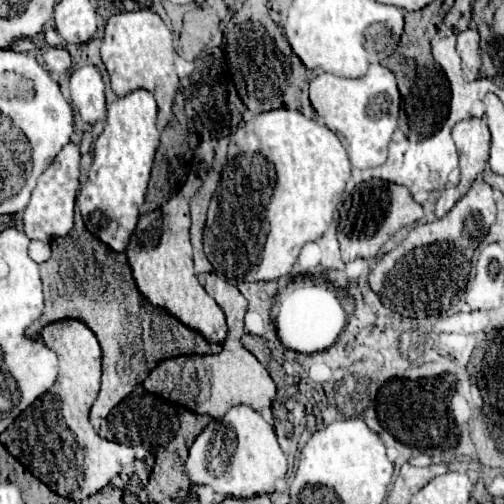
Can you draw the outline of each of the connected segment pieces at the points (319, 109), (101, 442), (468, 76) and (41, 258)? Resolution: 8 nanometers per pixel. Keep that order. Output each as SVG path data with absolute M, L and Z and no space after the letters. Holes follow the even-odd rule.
M378 63L370 65L368 73L358 79L344 79L332 73L320 73L310 81L310 101L322 123L336 133L344 145L348 159L358 169L378 167L386 161L388 143L396 129L400 93L394 73Z
M62 319L42 329L42 341L50 349L54 349L62 361L62 371L56 379L56 385L48 393L44 393L44 403L50 403L52 415L56 415L56 421L62 421L60 427L56 429L60 431L60 447L64 447L64 457L82 471L80 491L84 491L84 495L80 495L80 499L98 493L102 487L106 487L110 481L116 479L120 481L123 492L129 477L122 472L122 465L120 465L120 457L118 457L120 445L114 441L102 439L90 425L90 407L100 391L100 375L102 375L102 369L100 369L102 351L96 335L86 323L78 319ZM56 395L60 397L62 403L60 401L54 403Z
M466 29L458 33L458 53L462 57L462 73L466 81L474 81L480 75L480 35L476 29Z
M32 241L30 257L32 257L36 263L48 261L48 259L50 259L50 247L48 247L48 243L44 243L44 241Z

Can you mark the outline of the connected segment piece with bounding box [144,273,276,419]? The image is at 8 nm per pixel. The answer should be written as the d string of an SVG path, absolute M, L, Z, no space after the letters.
M210 273L206 277L204 289L208 291L210 297L214 297L214 301L226 313L228 337L222 343L222 351L216 355L180 355L180 357L164 359L150 371L148 379L144 381L144 387L150 393L162 395L168 401L180 403L182 407L194 413L206 413L214 419L222 419L232 405L240 405L240 403L256 411L270 407L276 397L276 385L268 375L266 367L240 343L240 337L244 333L244 313L248 301L234 285L218 279L216 273Z

